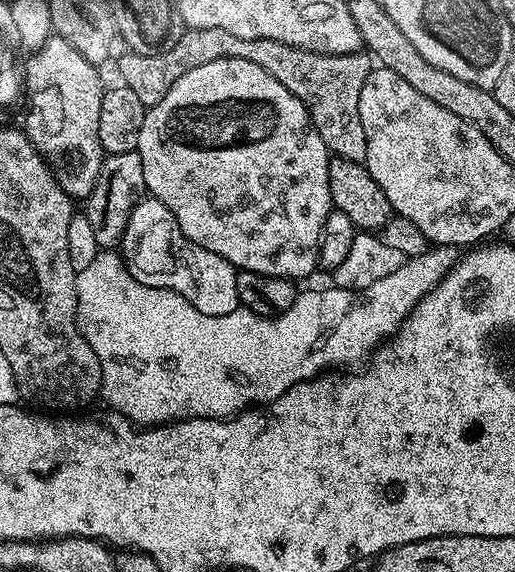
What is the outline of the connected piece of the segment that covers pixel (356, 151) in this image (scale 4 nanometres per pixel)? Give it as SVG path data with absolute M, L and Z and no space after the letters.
M187 28L181 38L161 54L137 54L130 50L124 53L119 60L122 87L133 90L145 106L161 102L173 82L177 82L181 74L197 70L197 66L217 62L217 58L245 58L245 62L261 66L265 74L273 74L289 94L301 98L311 125L321 134L321 142L325 142L332 157L358 164L367 159L365 126L361 126L361 89L365 87L365 78L369 78L373 60L366 51L317 54L297 46L285 46L285 42L273 42L273 38L237 38L237 34L228 34L226 30Z

